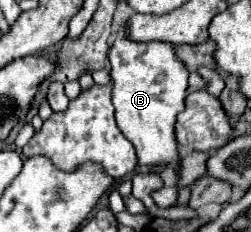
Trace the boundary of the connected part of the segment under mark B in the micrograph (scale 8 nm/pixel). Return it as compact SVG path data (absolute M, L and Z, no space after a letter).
M124 25L116 31L116 39L108 53L110 61L110 77L112 77L112 103L116 109L116 123L124 137L134 145L138 163L140 165L172 165L178 167L178 153L176 153L176 137L174 137L174 123L176 115L184 109L184 97L188 89L188 69L176 57L172 43L136 43L128 39L128 31Z

